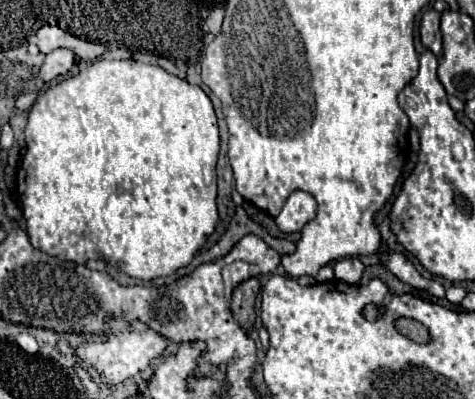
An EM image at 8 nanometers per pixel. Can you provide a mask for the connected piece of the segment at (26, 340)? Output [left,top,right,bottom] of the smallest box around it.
[17,332,39,354]

